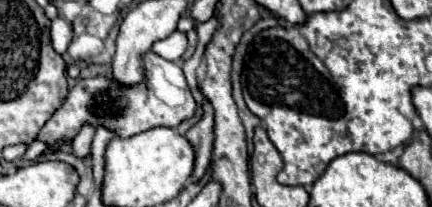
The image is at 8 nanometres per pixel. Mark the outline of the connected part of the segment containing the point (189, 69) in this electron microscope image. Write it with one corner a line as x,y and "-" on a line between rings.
192,56
190,60
186,60
184,62
184,66
182,66
182,70
184,70
184,74
186,74
186,80
188,80
188,86
192,88
192,92
194,92
194,98
202,104
204,102
204,98
202,98
202,94
200,94
200,90
198,90
198,82
196,82
196,66
198,66
198,62
200,62
200,56

